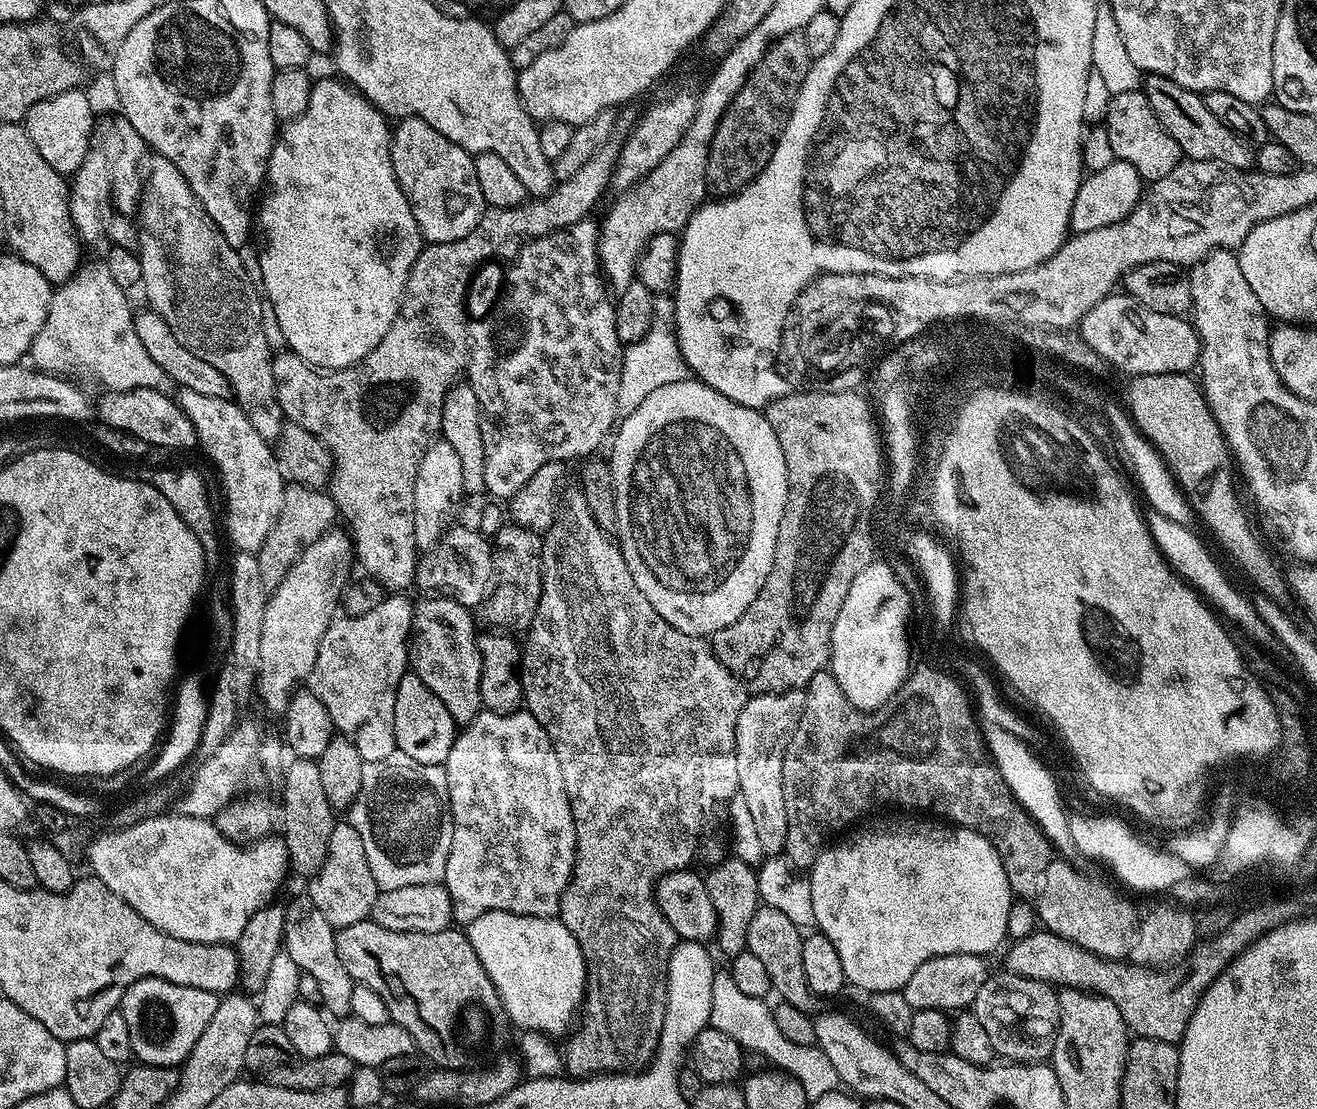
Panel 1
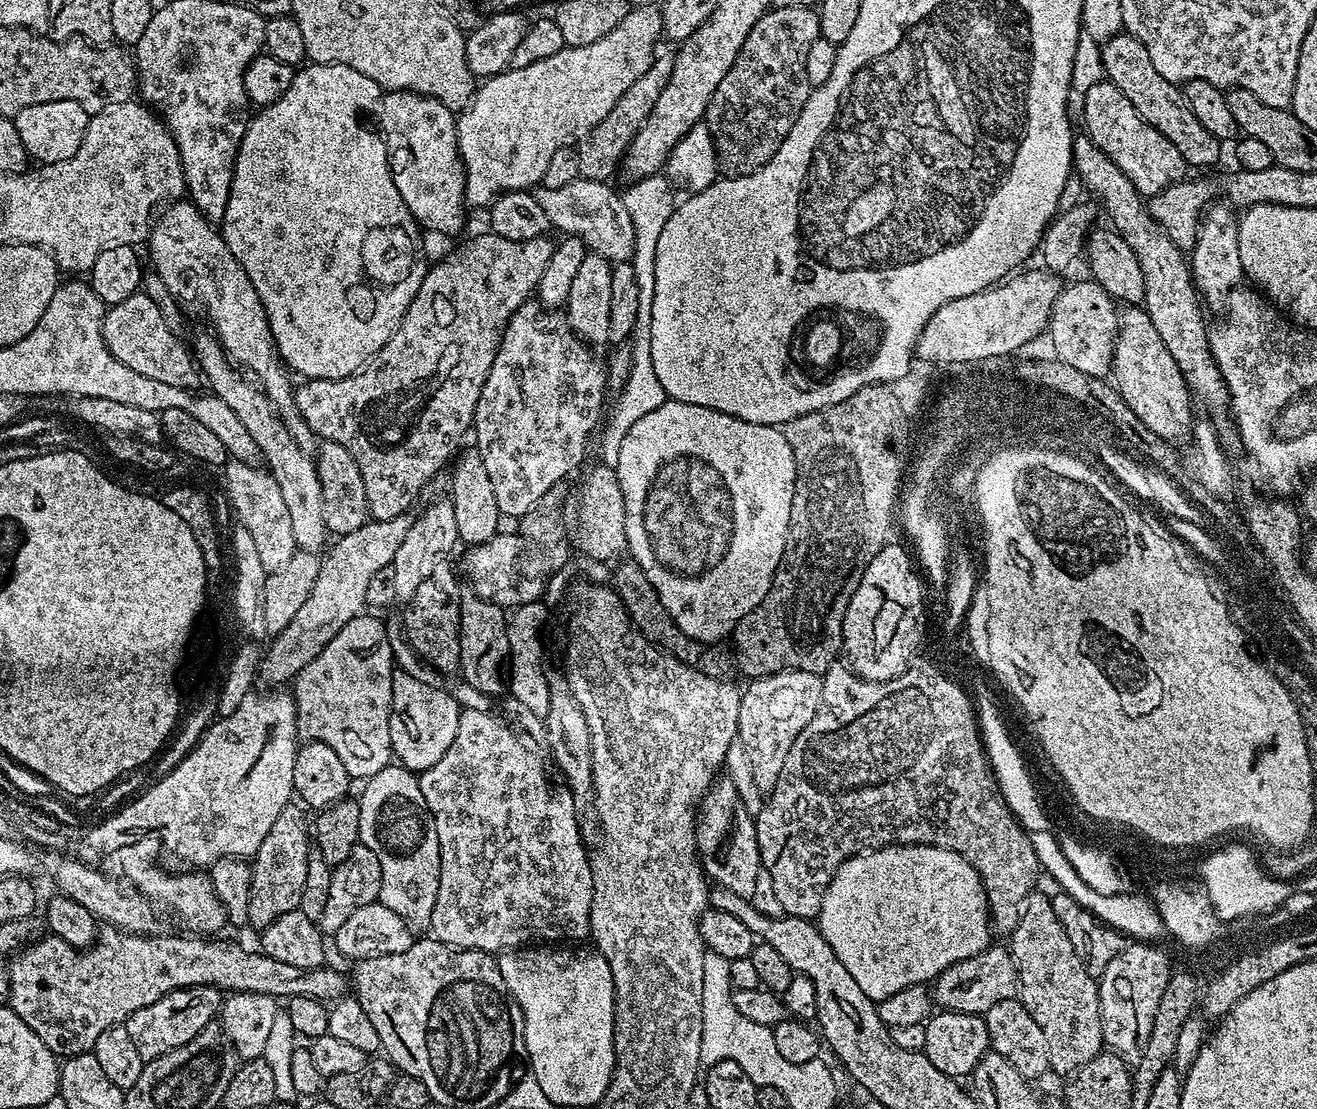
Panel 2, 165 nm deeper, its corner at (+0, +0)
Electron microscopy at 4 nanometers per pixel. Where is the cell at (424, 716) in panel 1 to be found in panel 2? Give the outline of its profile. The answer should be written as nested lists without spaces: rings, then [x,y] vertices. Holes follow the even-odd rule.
[[[399,670],[392,673],[392,709],[390,710],[390,742],[392,755],[404,767],[414,773],[430,770],[442,754],[450,750],[454,734],[458,734],[458,718],[462,711],[460,703],[452,697],[451,691],[443,687],[418,682],[414,674]]]

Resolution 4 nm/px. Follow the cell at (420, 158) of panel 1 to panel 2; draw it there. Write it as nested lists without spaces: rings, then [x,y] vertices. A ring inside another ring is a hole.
[[[385,91],[378,105],[380,125],[378,131],[384,138],[388,151],[388,165],[394,178],[394,186],[398,186],[398,194],[402,194],[402,202],[410,210],[410,214],[421,229],[441,232],[444,236],[452,236],[464,228],[464,164],[460,161],[460,152],[456,148],[457,113],[448,108],[438,98],[423,96],[417,92]]]

